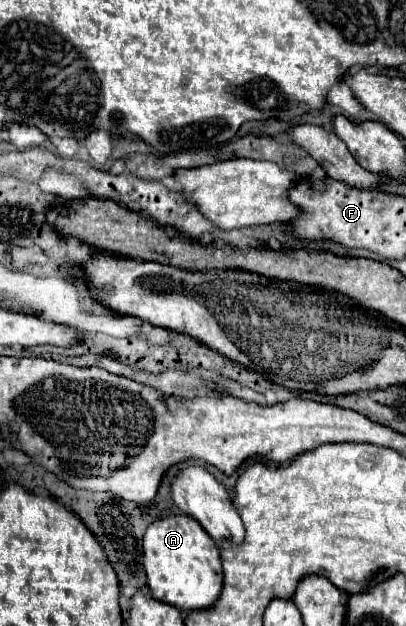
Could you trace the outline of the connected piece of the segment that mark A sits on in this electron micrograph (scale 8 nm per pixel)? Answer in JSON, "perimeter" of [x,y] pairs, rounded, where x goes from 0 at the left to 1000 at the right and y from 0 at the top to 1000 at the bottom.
{"perimeter":[[[448,821],[384,827],[355,853],[355,911],[374,952],[394,962],[453,974],[498,974],[532,962],[547,939],[547,901],[532,866],[478,834]]]}

